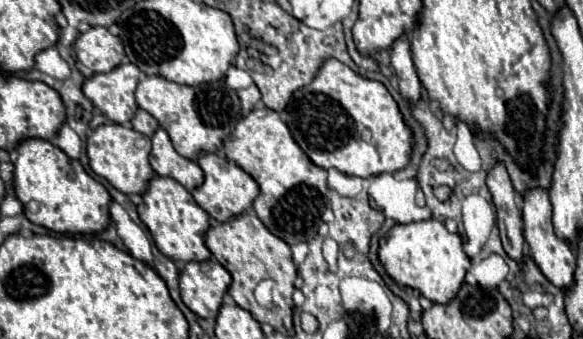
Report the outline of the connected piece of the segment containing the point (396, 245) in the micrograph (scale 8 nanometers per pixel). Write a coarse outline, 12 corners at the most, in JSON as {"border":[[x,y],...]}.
{"border":[[437,218],[393,226],[379,260],[435,304],[471,268],[461,236]]}

